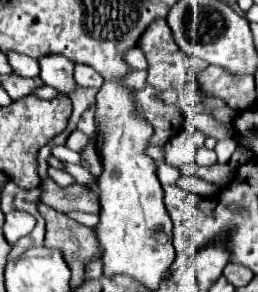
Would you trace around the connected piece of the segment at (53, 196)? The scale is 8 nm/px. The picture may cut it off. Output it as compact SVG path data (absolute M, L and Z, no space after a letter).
M41 178L43 192L41 192L41 202L51 206L53 210L59 212L69 212L69 210L81 210L81 212L93 212L99 214L99 198L97 192L85 190L81 184L71 184L65 188L59 188L53 180Z

